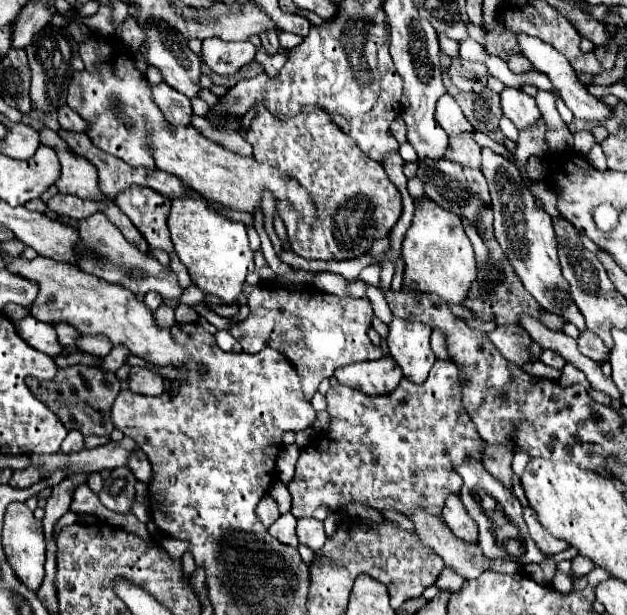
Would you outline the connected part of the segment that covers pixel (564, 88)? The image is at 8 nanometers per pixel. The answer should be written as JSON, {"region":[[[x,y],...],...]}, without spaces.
{"region":[[[518,34],[516,40],[518,40],[518,46],[520,46],[520,50],[522,50],[522,56],[528,58],[530,64],[532,64],[536,70],[544,72],[544,74],[552,80],[552,84],[554,84],[554,88],[558,90],[560,98],[564,100],[564,104],[572,110],[572,114],[574,114],[576,118],[580,118],[580,120],[604,120],[604,118],[610,116],[608,106],[602,104],[602,102],[600,102],[598,98],[594,98],[592,94],[588,94],[588,90],[584,88],[584,84],[580,84],[580,80],[578,80],[576,72],[574,72],[574,68],[570,66],[570,62],[566,60],[564,54],[560,54],[554,46],[542,42],[540,38],[532,38],[532,36],[526,36],[526,34]]]}

